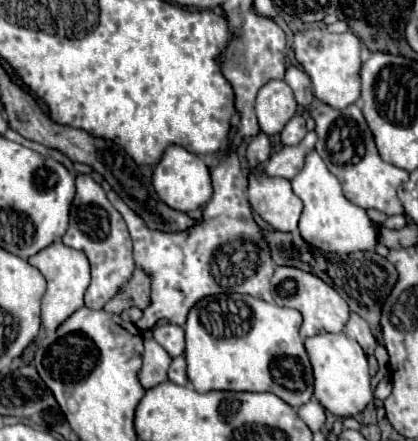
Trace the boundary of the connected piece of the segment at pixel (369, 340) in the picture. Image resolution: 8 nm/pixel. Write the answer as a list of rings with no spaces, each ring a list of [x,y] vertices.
[[[350,313],[350,319],[348,319],[348,323],[346,323],[344,333],[346,333],[350,339],[358,341],[366,355],[372,355],[372,353],[374,353],[374,349],[376,349],[376,339],[374,339],[374,335],[372,335],[368,323],[366,323],[362,317],[358,317],[356,313]]]

